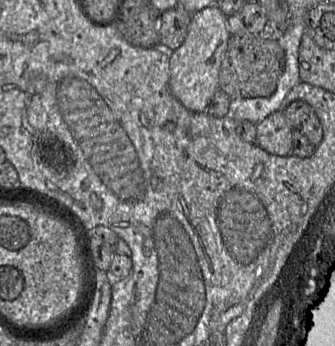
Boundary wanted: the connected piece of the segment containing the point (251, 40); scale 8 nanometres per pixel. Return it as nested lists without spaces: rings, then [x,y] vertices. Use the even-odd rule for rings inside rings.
[[[268,31],[260,34],[236,34],[231,35],[228,40],[218,76],[218,89],[224,91],[230,99],[268,97],[276,90],[280,76],[285,65],[285,52],[279,44],[274,32]]]

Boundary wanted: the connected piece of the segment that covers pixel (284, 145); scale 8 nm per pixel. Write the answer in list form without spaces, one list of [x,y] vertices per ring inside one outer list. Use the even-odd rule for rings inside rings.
[[[282,110],[273,112],[256,124],[256,144],[269,154],[288,156],[292,151],[293,130]]]

